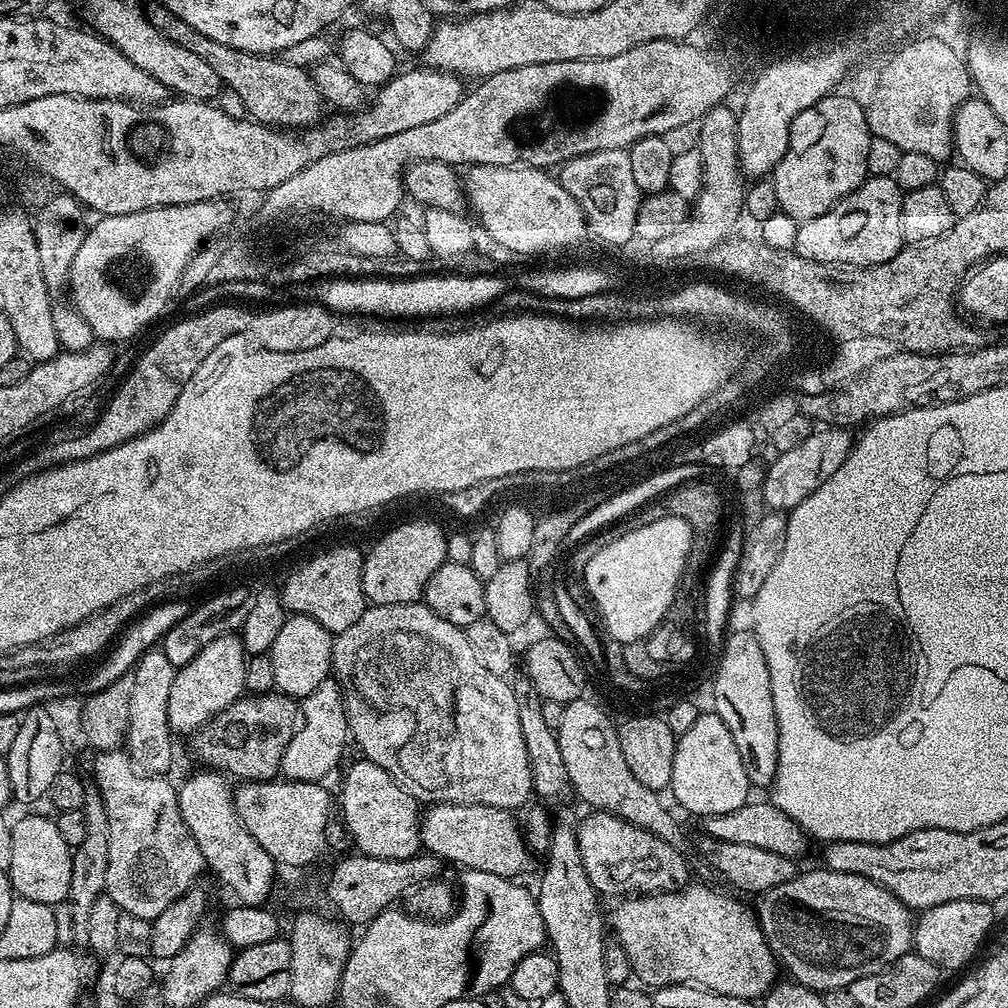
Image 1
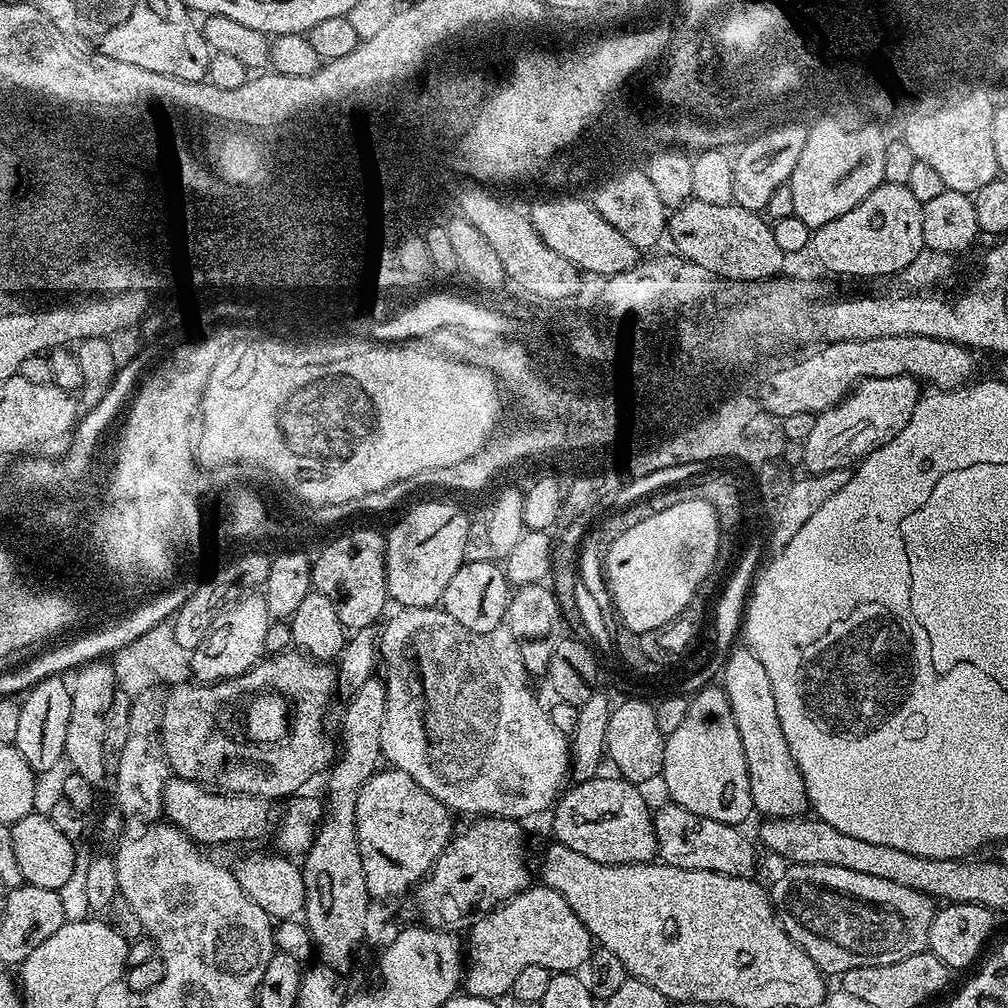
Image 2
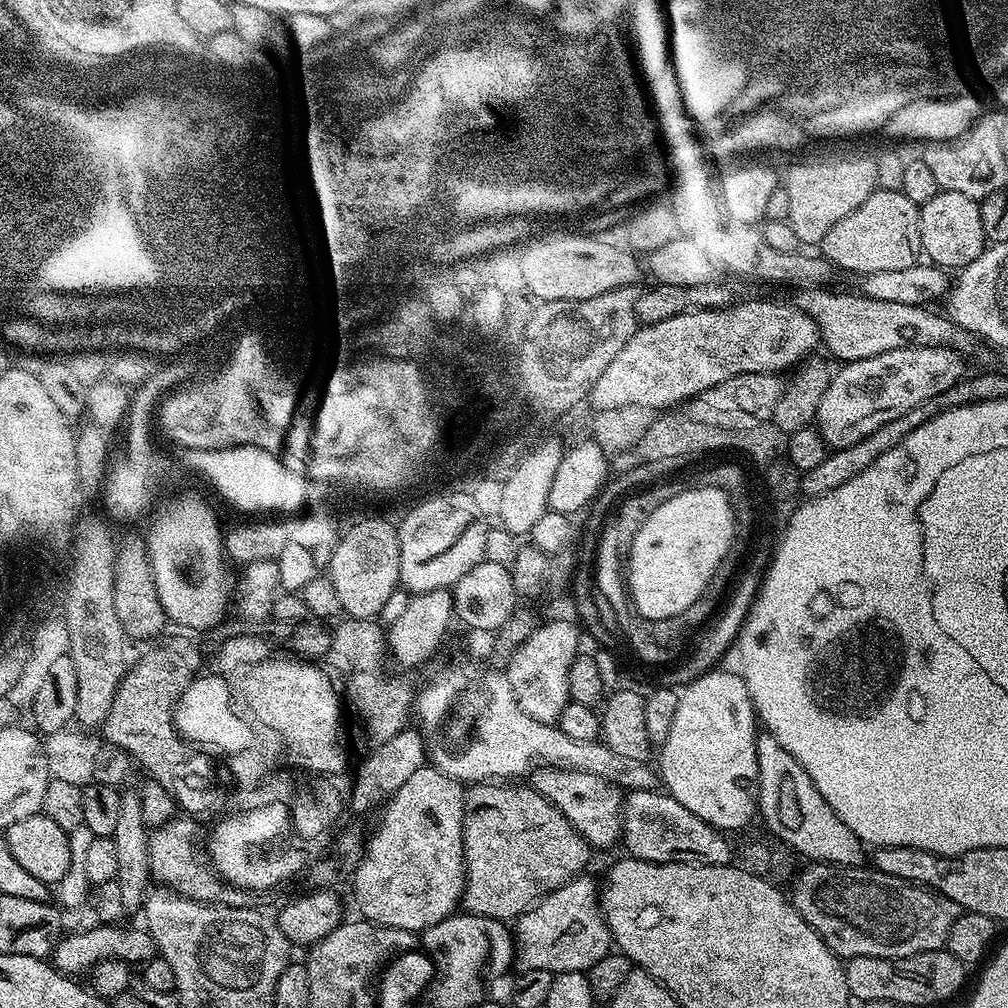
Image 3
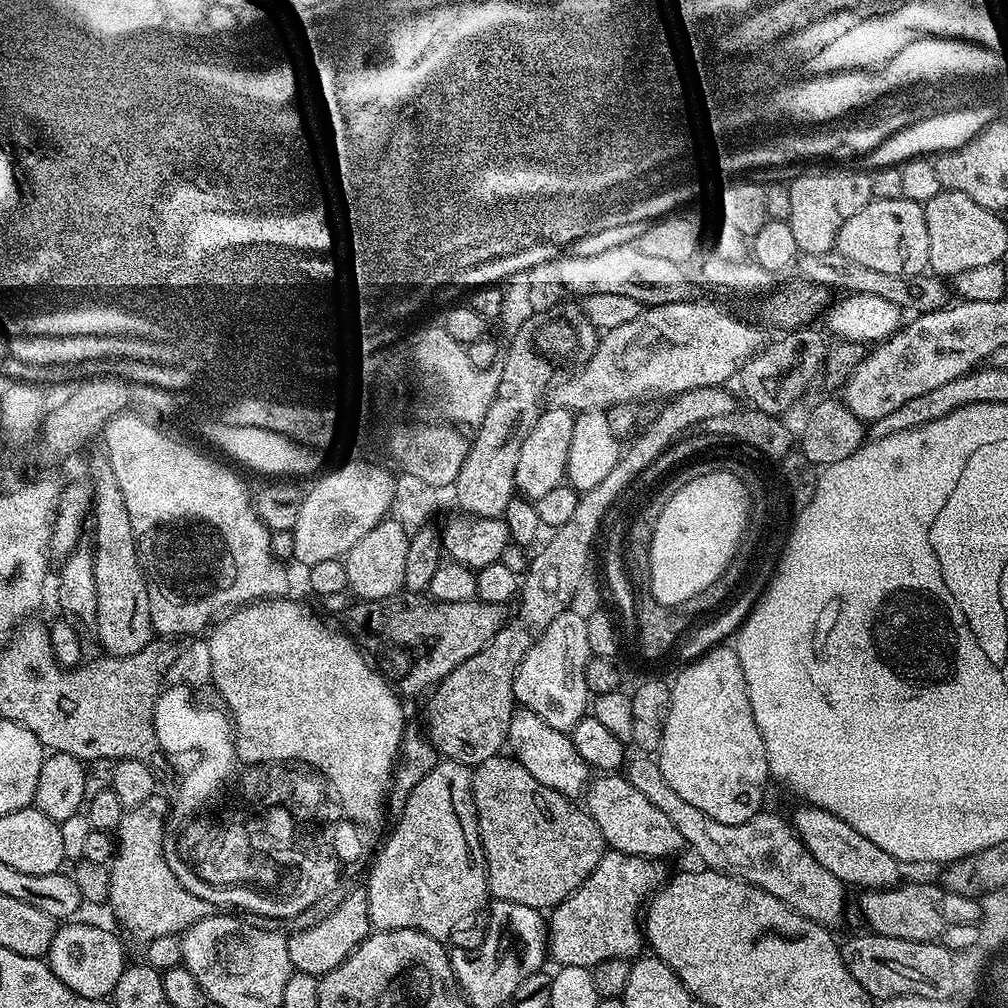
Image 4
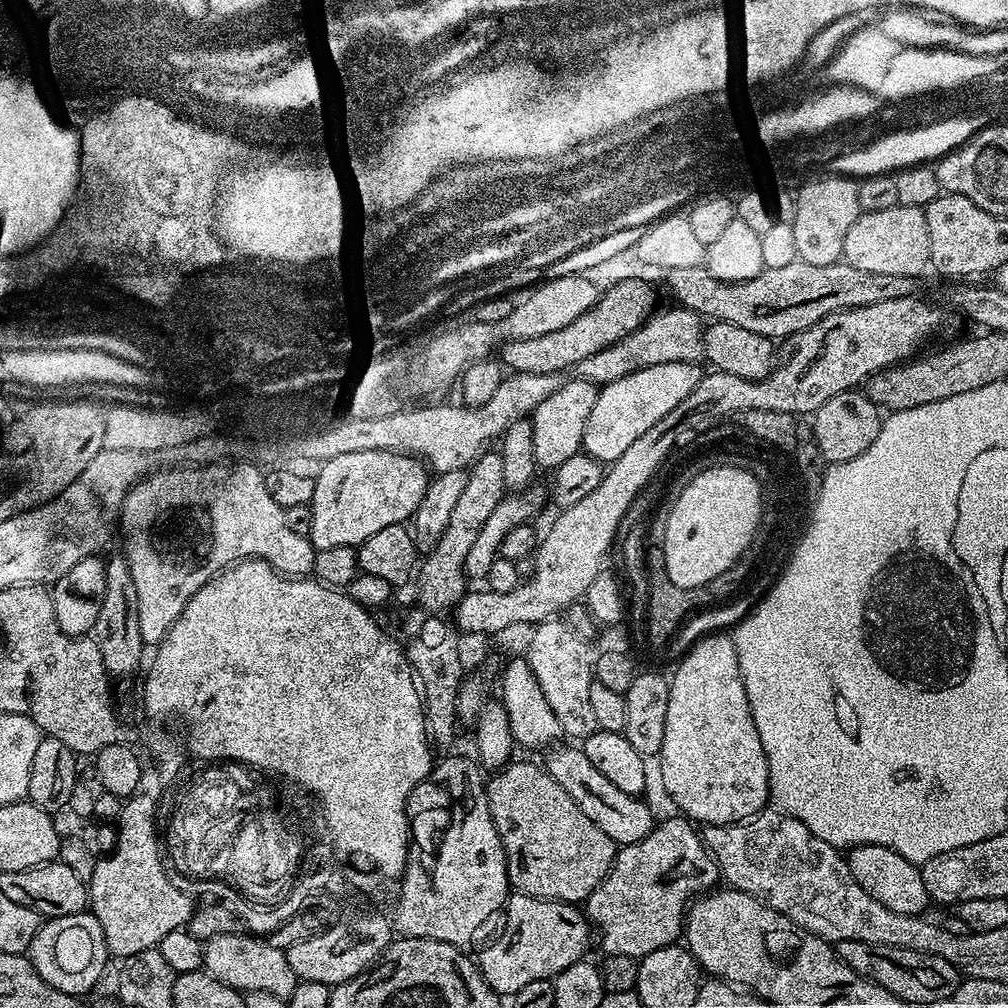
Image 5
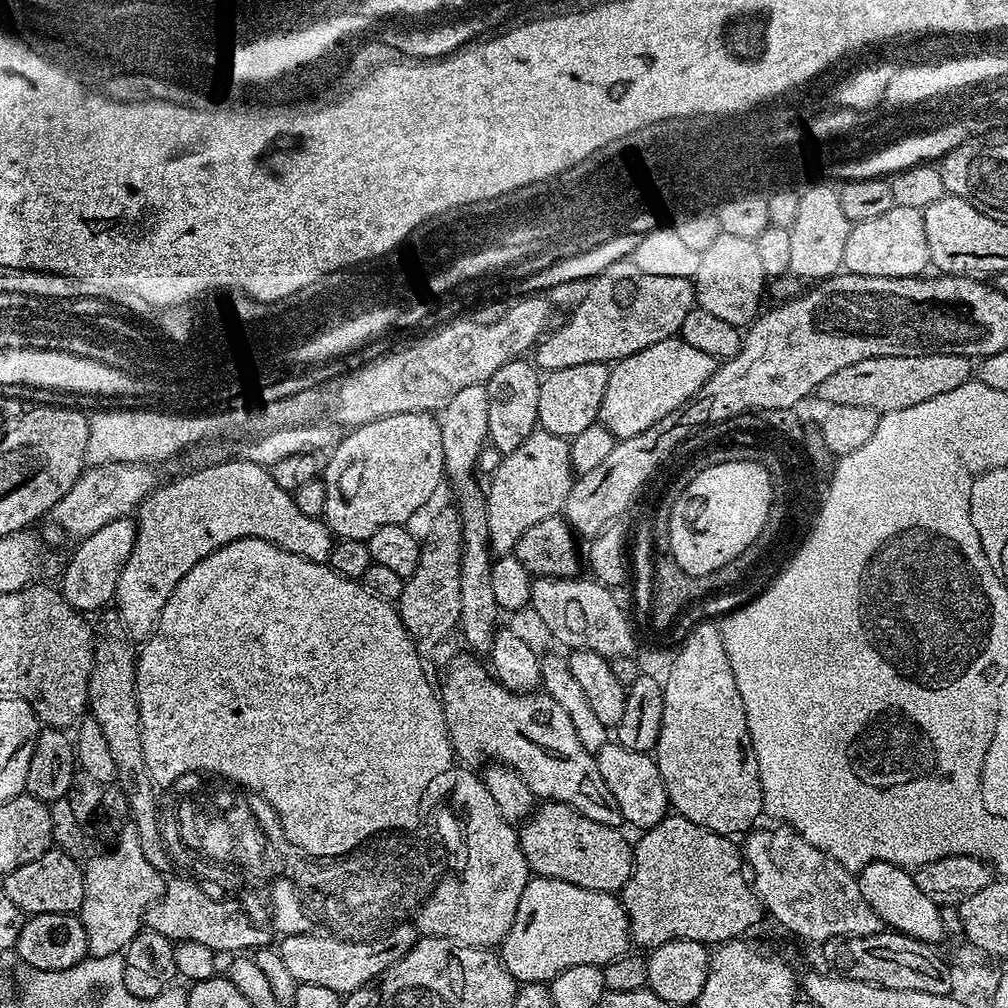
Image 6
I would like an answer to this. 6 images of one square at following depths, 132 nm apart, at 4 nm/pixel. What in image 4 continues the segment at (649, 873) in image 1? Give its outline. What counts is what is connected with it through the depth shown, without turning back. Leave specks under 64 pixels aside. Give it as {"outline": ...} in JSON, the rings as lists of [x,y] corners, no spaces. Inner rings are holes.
{"outline":[[[517,709],[510,722],[507,747],[520,765],[525,766],[540,785],[558,790],[569,798],[583,795],[590,780],[590,769],[578,750],[574,749],[571,735],[558,732],[528,709]]]}

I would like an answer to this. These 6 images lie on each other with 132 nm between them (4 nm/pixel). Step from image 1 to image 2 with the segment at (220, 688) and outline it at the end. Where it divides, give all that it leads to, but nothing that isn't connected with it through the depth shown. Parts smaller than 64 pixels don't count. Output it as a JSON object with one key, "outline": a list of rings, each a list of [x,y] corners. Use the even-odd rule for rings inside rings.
{"outline":[[[245,593],[228,604],[215,616],[200,645],[191,651],[188,668],[190,666],[193,677],[209,684],[244,675],[265,655],[266,631],[271,621],[263,593]]]}

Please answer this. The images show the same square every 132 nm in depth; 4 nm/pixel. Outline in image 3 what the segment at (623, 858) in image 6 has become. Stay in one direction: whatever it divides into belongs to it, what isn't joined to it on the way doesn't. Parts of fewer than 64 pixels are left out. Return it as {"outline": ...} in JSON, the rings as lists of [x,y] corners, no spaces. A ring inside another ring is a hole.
{"outline":[[[485,782],[473,784],[464,794],[464,890],[462,893],[462,908],[465,913],[473,916],[486,916],[495,920],[505,922],[515,921],[516,917],[528,911],[541,896],[553,892],[554,889],[562,887],[569,880],[575,880],[577,876],[585,871],[588,864],[588,852],[590,845],[584,840],[567,820],[562,810],[551,804],[546,797],[535,791],[535,789],[524,782]]]}

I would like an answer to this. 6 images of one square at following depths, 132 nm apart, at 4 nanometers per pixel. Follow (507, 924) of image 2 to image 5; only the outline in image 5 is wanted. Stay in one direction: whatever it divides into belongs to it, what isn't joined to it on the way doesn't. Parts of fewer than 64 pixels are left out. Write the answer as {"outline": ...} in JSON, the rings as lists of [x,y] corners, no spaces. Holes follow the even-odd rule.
{"outline":[[[675,815],[661,824],[659,821],[650,834],[646,834],[646,838],[623,845],[617,851],[616,861],[604,881],[587,898],[586,915],[595,935],[596,932],[600,935],[600,944],[607,955],[626,954],[643,958],[654,950],[662,950],[668,944],[677,943],[682,936],[690,901],[715,889],[716,880],[721,879],[720,869],[712,859],[711,852],[705,848],[701,833],[694,827],[693,821],[683,815]]]}

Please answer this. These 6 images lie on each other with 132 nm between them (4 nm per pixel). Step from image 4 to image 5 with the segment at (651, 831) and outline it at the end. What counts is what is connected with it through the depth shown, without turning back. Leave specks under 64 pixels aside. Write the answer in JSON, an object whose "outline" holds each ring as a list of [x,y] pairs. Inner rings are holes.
{"outline":[[[553,747],[548,752],[553,751],[548,756],[546,771],[555,778],[558,786],[562,786],[562,790],[566,790],[566,794],[570,794],[570,798],[574,798],[574,802],[578,802],[582,814],[586,814],[590,822],[597,824],[617,846],[633,844],[650,834],[654,827],[654,819],[652,820],[652,812],[644,798],[626,794],[626,790],[618,790],[618,786],[614,786],[610,778],[602,774],[602,770],[597,770],[579,747],[558,747]]]}

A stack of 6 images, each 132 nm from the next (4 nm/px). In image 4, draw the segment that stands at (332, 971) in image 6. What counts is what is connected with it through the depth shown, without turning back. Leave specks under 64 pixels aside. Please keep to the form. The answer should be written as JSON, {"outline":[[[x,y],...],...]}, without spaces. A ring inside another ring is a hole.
{"outline":[[[360,886],[355,888],[353,892],[344,892],[340,905],[322,922],[304,931],[293,931],[288,936],[290,962],[295,971],[305,972],[317,978],[325,976],[327,972],[339,966],[367,938],[368,933],[373,931],[368,913],[367,891]]]}

